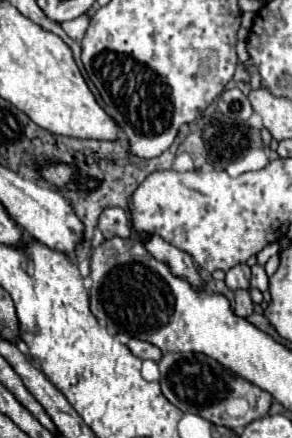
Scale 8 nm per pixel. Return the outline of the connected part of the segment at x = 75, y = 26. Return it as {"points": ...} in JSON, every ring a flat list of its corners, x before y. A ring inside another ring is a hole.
{"points":[[83,16,83,18,75,18,75,20,69,20,69,22,63,22,61,28,67,32,67,36,71,36,73,40,81,40,85,30,89,26,89,18]]}

